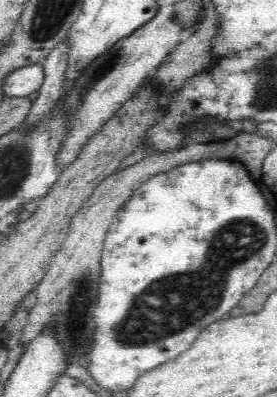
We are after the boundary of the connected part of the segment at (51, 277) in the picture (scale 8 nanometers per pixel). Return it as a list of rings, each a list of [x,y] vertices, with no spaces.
[[[197,142],[173,151],[159,151],[145,156],[141,160],[106,177],[93,193],[83,202],[79,212],[71,219],[69,231],[50,261],[47,273],[42,277],[30,301],[27,325],[21,331],[19,345],[22,353],[28,345],[43,331],[51,330],[57,342],[63,348],[63,360],[67,365],[76,365],[87,369],[90,364],[90,352],[95,337],[94,313],[99,301],[99,284],[101,277],[101,256],[104,239],[111,222],[121,207],[129,201],[137,187],[160,173],[180,165],[197,162]]]

